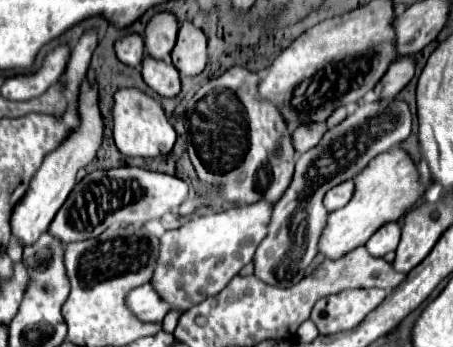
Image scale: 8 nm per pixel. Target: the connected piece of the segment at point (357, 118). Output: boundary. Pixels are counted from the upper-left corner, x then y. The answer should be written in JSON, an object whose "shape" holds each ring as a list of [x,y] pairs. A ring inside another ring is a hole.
{"shape":[[[377,101],[363,103],[353,115],[329,129],[317,147],[297,159],[289,189],[273,205],[267,237],[259,243],[253,255],[253,275],[263,283],[299,283],[305,277],[307,265],[317,255],[317,241],[327,221],[327,209],[321,203],[323,195],[331,187],[353,179],[373,157],[397,147],[409,137],[409,133],[411,113],[403,101],[391,101],[387,107],[381,107]]]}

